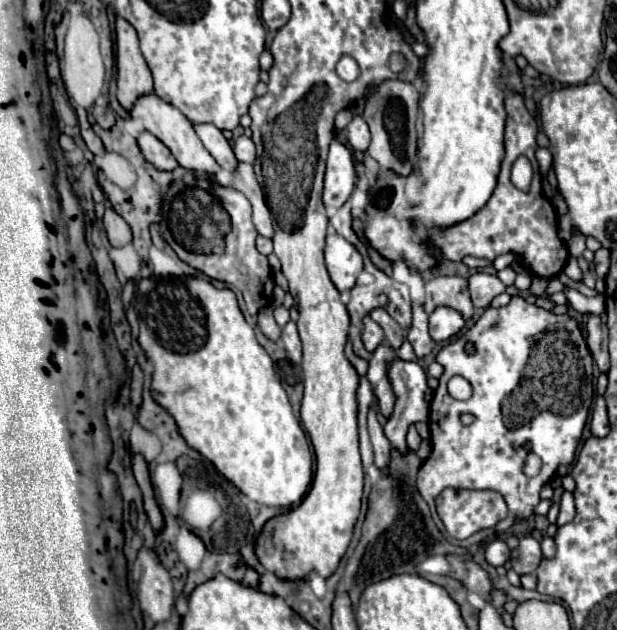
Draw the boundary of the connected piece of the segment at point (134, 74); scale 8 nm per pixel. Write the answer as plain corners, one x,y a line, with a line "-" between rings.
122,16
116,18
116,68
118,68
118,102
130,110
138,96
152,92
152,76
140,52
134,26

